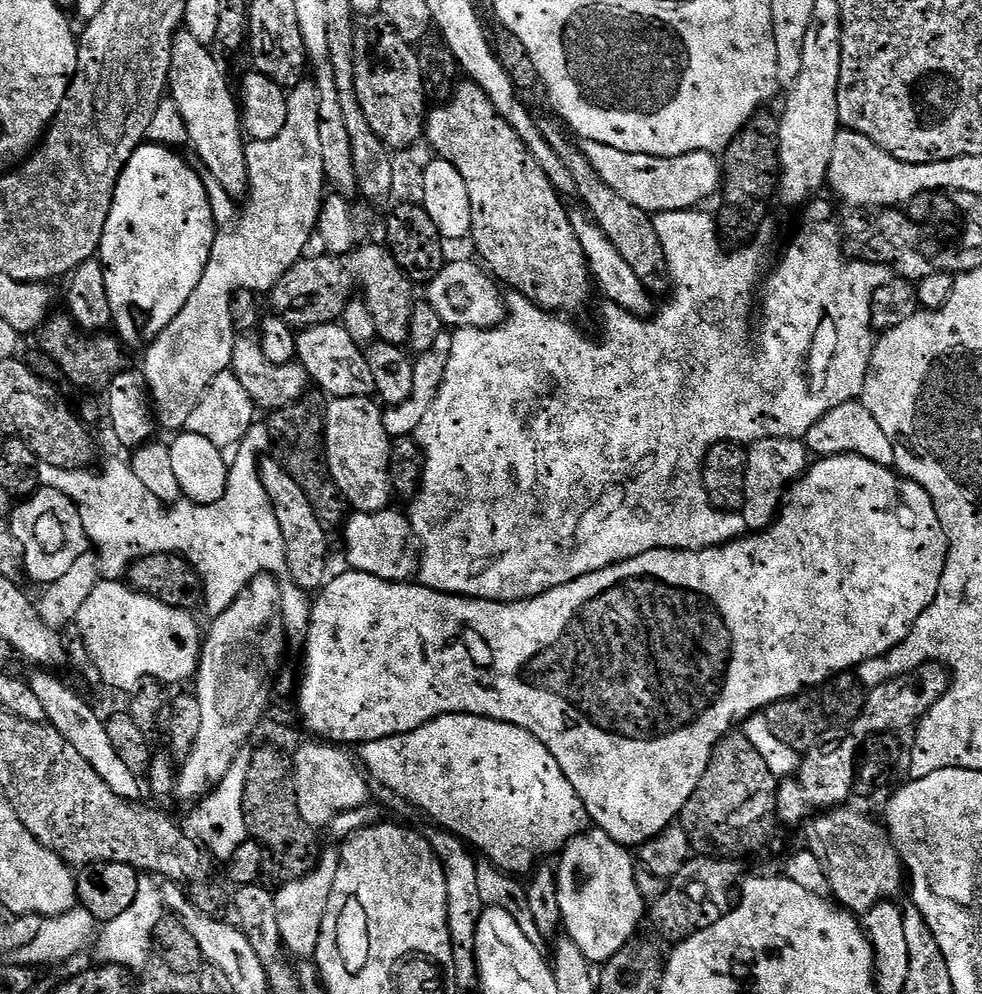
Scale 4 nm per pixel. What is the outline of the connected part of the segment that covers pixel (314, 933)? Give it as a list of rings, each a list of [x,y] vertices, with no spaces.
[[[335,847],[319,853],[316,867],[296,880],[284,882],[281,888],[275,889],[276,913],[278,914],[278,930],[282,930],[284,947],[293,957],[312,958],[316,955],[318,938],[322,930],[322,918],[326,914],[326,906],[330,902],[330,894],[334,886],[334,878],[340,869],[340,854]]]

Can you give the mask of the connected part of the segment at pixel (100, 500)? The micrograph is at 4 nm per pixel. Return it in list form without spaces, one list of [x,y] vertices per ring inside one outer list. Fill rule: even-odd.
[[[253,422],[250,430],[240,440],[242,447],[234,467],[228,470],[228,485],[222,498],[216,504],[194,504],[177,502],[171,507],[162,503],[142,481],[134,478],[131,463],[112,460],[101,472],[92,472],[88,468],[59,468],[46,463],[39,465],[40,484],[45,488],[53,488],[66,498],[75,502],[80,510],[84,523],[84,532],[89,541],[96,544],[100,562],[100,575],[105,581],[120,582],[127,577],[128,570],[135,560],[142,559],[155,552],[174,552],[192,563],[192,567],[204,581],[203,607],[208,608],[209,617],[221,616],[224,611],[246,590],[246,586],[261,574],[280,574],[285,571],[284,543],[282,530],[278,526],[276,509],[272,507],[270,498],[262,486],[260,477],[261,457],[269,451],[268,425],[264,422]]]

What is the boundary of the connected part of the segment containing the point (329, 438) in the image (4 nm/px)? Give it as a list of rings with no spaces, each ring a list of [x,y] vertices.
[[[351,396],[350,398],[332,398],[327,401],[324,410],[324,451],[328,458],[332,481],[344,495],[344,499],[358,512],[383,512],[389,507],[388,500],[393,499],[392,479],[390,478],[390,454],[393,437],[386,434],[384,412],[381,405],[372,396]]]

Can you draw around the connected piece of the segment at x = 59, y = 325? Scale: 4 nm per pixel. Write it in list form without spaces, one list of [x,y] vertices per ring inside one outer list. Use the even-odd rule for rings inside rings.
[[[67,314],[56,315],[49,315],[39,329],[39,351],[50,354],[50,358],[54,358],[54,362],[58,362],[64,379],[69,385],[72,383],[76,388],[88,388],[84,390],[107,389],[108,383],[126,367],[126,361],[124,361],[125,345],[121,344],[119,339],[112,334],[83,332],[72,321],[72,317]]]

